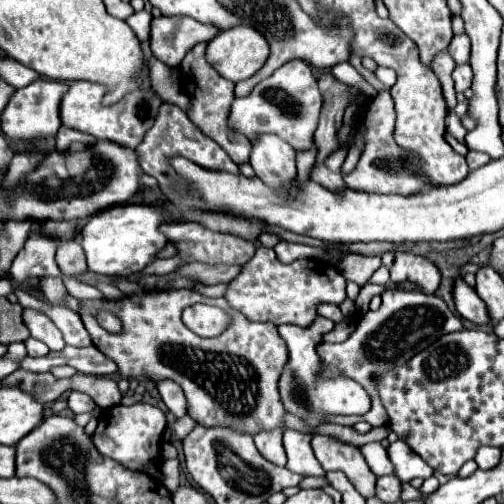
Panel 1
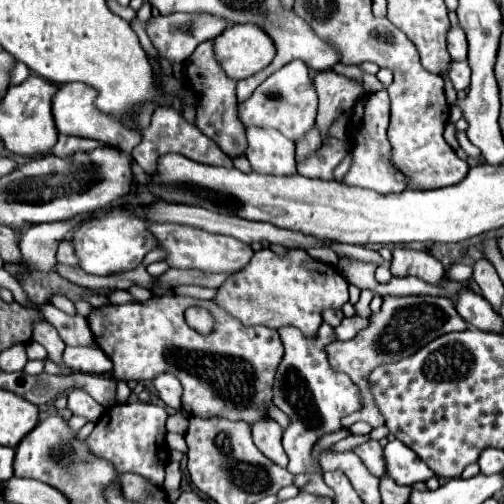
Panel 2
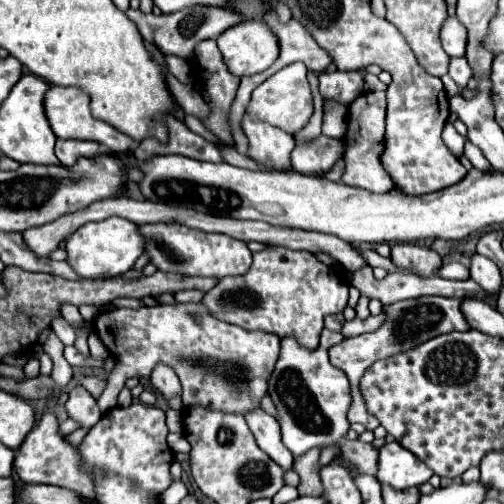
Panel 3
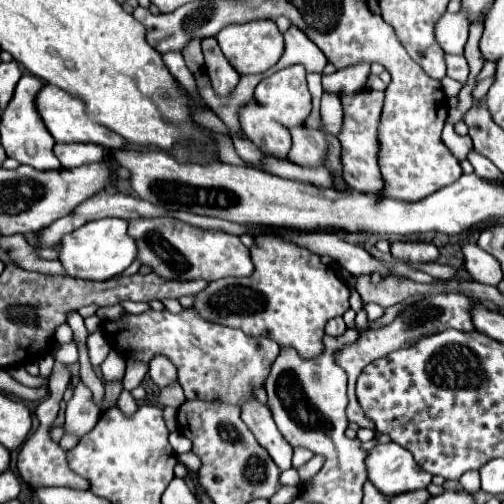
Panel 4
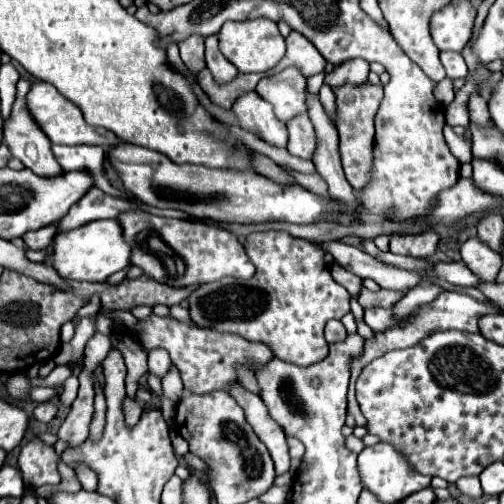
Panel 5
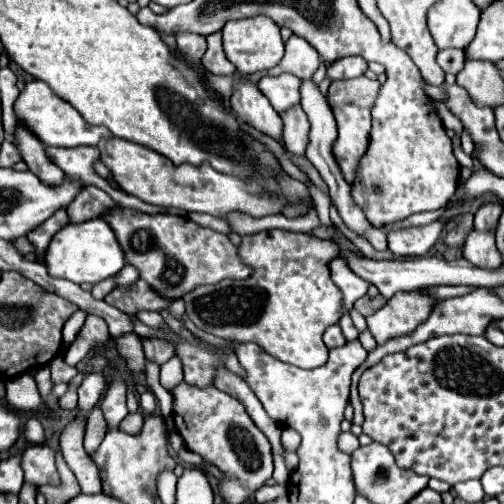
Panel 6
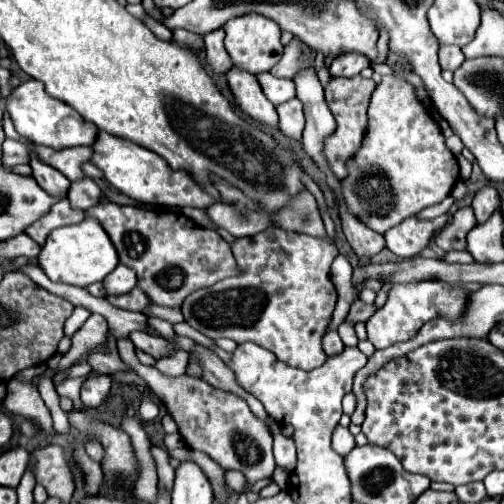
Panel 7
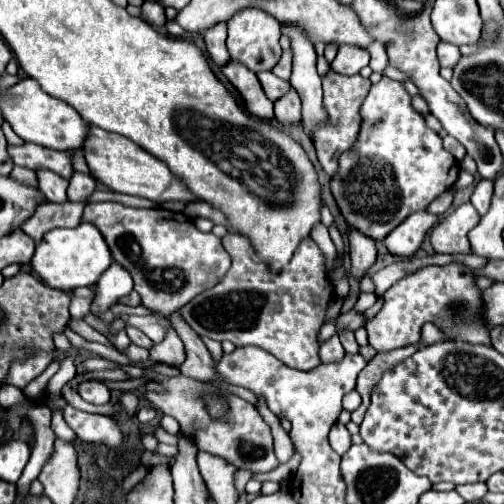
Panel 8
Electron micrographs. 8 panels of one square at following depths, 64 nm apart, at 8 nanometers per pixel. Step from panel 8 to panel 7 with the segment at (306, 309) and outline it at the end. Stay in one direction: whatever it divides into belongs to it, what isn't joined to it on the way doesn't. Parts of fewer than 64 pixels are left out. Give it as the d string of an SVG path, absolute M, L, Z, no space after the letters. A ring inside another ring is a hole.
M274 228L254 236L238 238L232 244L232 252L242 274L224 278L214 286L192 292L182 306L186 322L208 338L230 338L236 344L256 342L258 346L274 352L278 360L302 370L314 370L322 366L328 358L322 350L322 336L328 330L338 300L336 288L330 280L330 264L338 256L336 242L332 238L314 238Z

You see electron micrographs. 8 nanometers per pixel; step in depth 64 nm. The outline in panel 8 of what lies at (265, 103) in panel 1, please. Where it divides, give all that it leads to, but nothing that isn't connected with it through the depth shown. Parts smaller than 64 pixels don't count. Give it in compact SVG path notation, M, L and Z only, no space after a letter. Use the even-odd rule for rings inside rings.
M260 72L260 74L258 74L258 80L260 80L260 84L262 84L266 96L268 96L272 102L280 100L280 98L292 88L290 82L286 82L286 80L274 76L272 72Z

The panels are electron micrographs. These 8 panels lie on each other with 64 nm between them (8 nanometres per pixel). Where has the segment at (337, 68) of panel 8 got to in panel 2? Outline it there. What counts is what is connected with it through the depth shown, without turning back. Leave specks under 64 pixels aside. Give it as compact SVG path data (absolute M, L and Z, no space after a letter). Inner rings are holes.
M332 70L318 72L318 76L314 78L314 84L320 98L316 128L320 130L320 136L324 140L328 138L330 126L340 118L342 110L352 108L364 96L364 88L362 84L348 80Z

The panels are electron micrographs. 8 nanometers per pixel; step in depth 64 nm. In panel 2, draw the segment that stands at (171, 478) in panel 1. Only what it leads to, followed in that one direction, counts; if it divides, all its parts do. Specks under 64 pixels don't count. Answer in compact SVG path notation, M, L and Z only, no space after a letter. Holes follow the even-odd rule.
M169 461L165 468L166 476L164 481L165 490L175 490L180 487L182 479L182 471L180 463L176 461Z

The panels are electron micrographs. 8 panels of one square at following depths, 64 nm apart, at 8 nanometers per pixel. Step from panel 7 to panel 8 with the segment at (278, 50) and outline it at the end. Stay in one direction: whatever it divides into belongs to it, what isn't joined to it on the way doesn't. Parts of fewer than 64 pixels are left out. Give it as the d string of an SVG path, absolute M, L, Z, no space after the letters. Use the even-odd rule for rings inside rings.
M246 8L228 20L228 38L226 38L228 52L234 62L244 64L252 72L272 70L278 64L282 54L278 40L280 40L280 22L268 16L266 12L260 12L256 8Z

